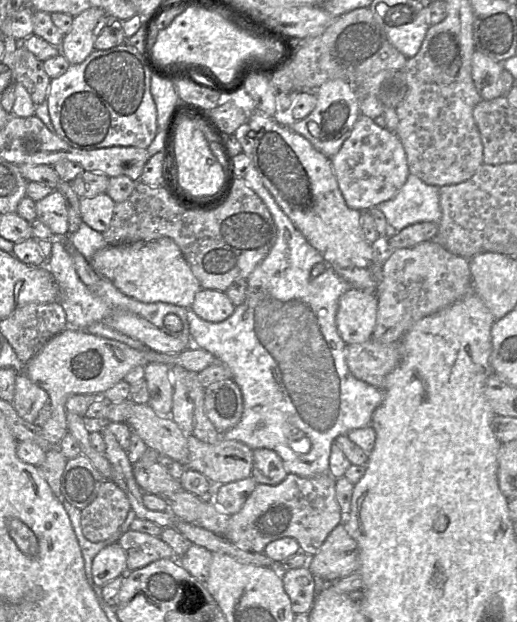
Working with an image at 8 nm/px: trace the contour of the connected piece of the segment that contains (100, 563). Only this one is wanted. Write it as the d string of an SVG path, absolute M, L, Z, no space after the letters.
M117 543L103 548L92 562L92 580L99 587L103 587L113 579L125 575L127 571L126 552Z

